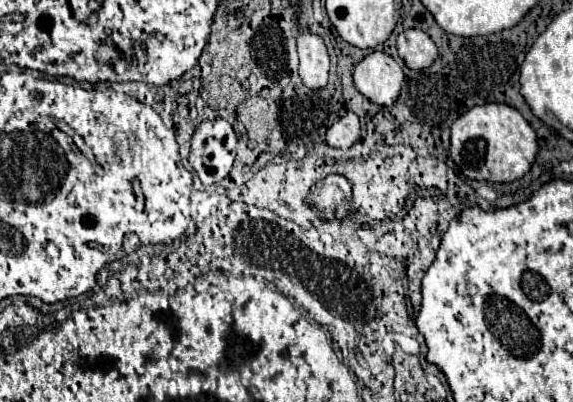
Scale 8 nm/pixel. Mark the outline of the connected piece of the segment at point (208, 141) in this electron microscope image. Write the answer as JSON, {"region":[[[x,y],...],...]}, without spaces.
{"region":[[[223,118],[202,122],[194,132],[188,162],[202,184],[224,180],[236,158],[236,134]]]}

